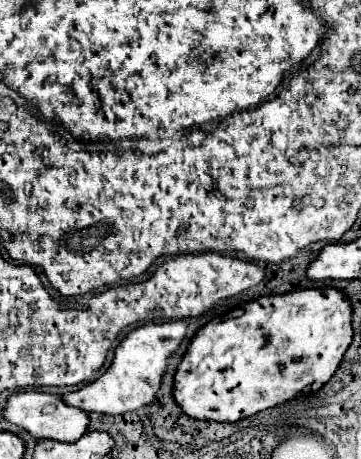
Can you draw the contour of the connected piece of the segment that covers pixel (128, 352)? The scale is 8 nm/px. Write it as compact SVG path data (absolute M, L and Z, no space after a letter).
M168 321L160 325L148 323L138 329L132 329L124 337L124 341L116 347L114 359L106 369L106 373L78 391L62 395L62 401L86 413L102 413L102 415L122 415L152 403L152 397L160 387L160 377L166 369L166 359L178 349L184 335L186 335L186 321Z

